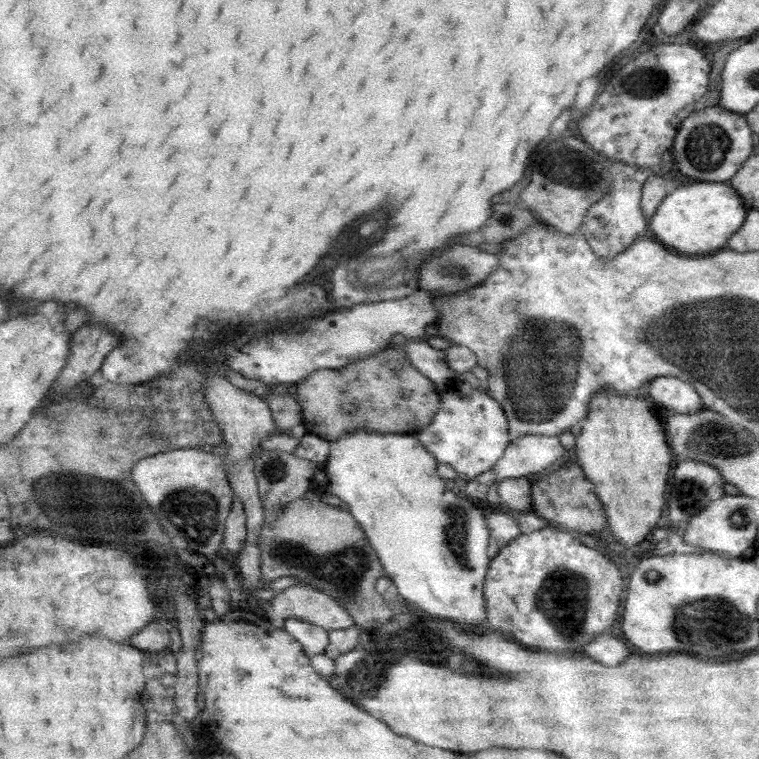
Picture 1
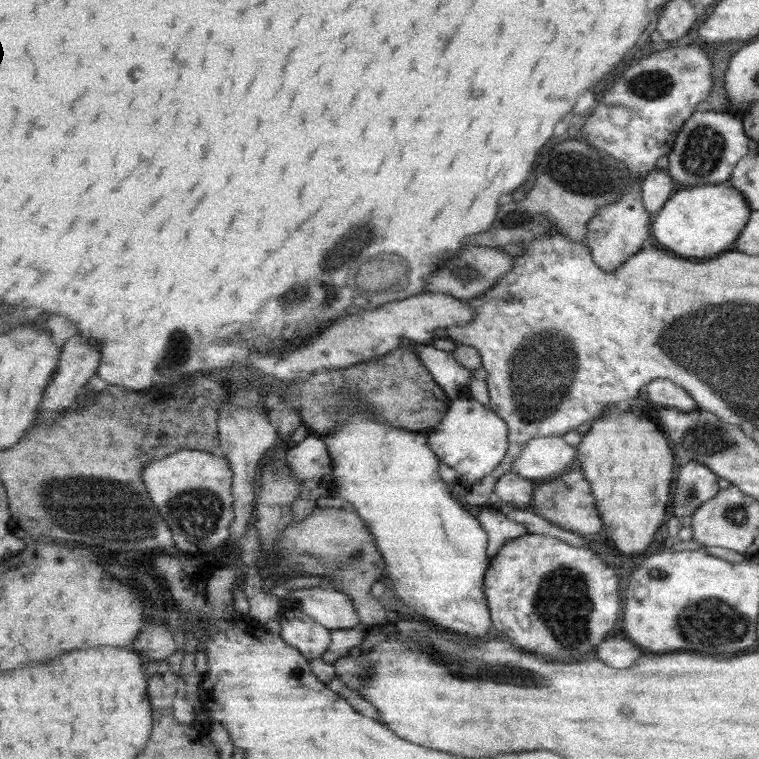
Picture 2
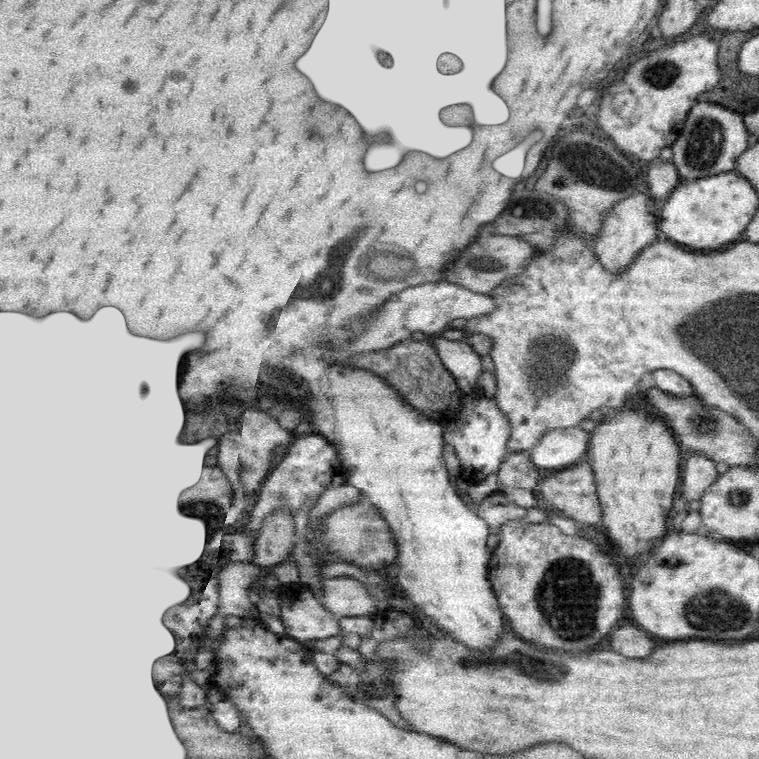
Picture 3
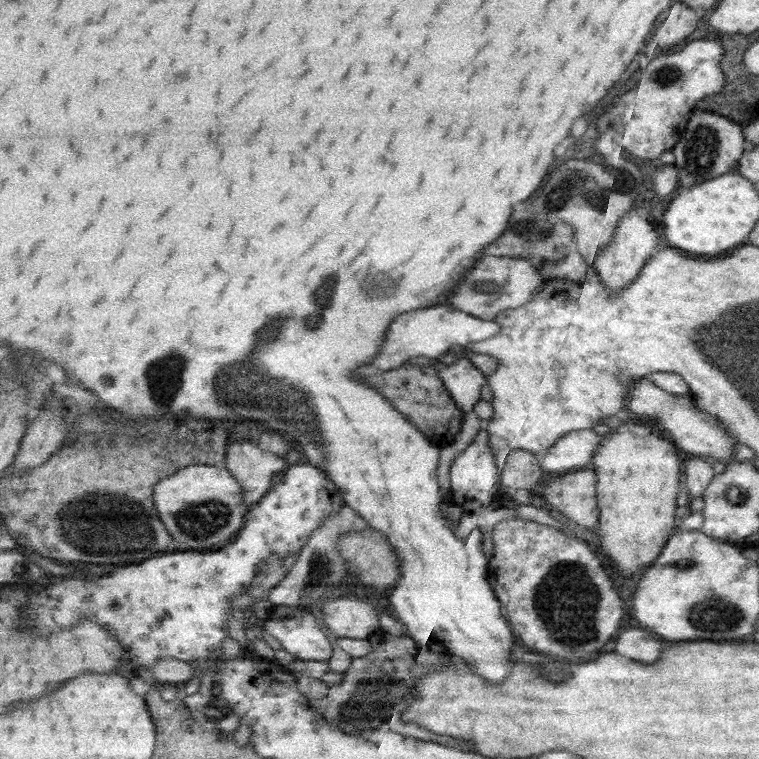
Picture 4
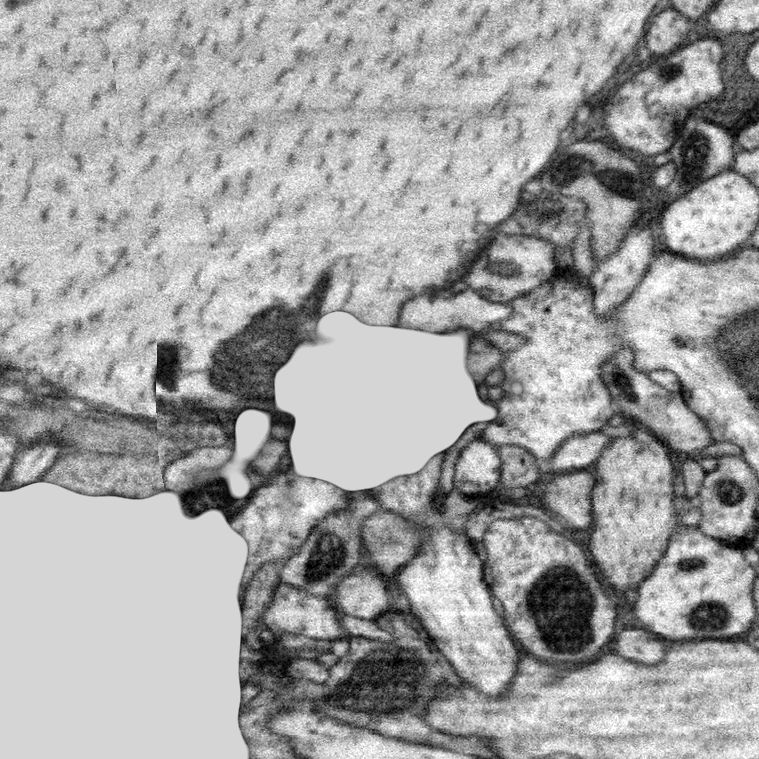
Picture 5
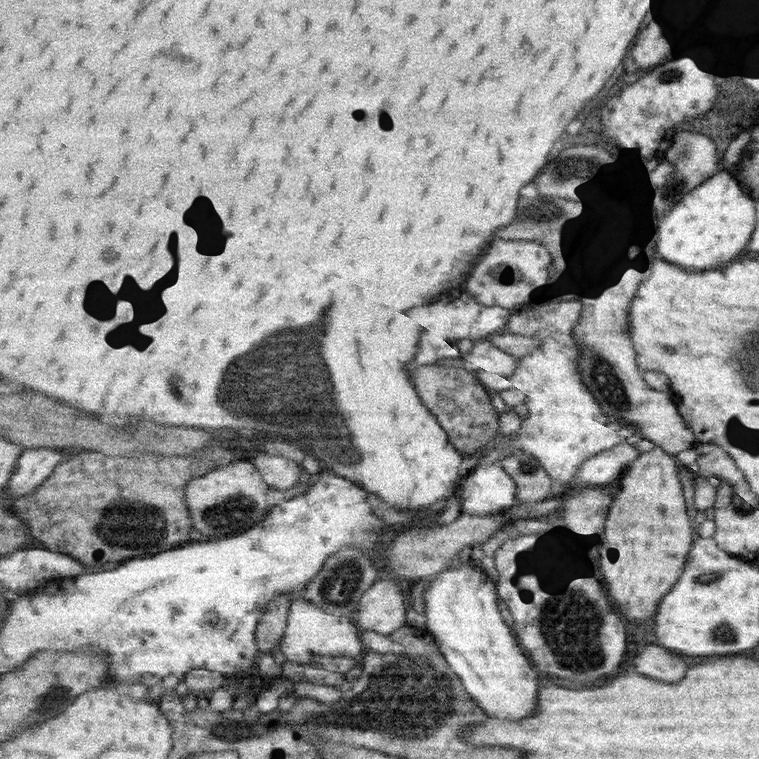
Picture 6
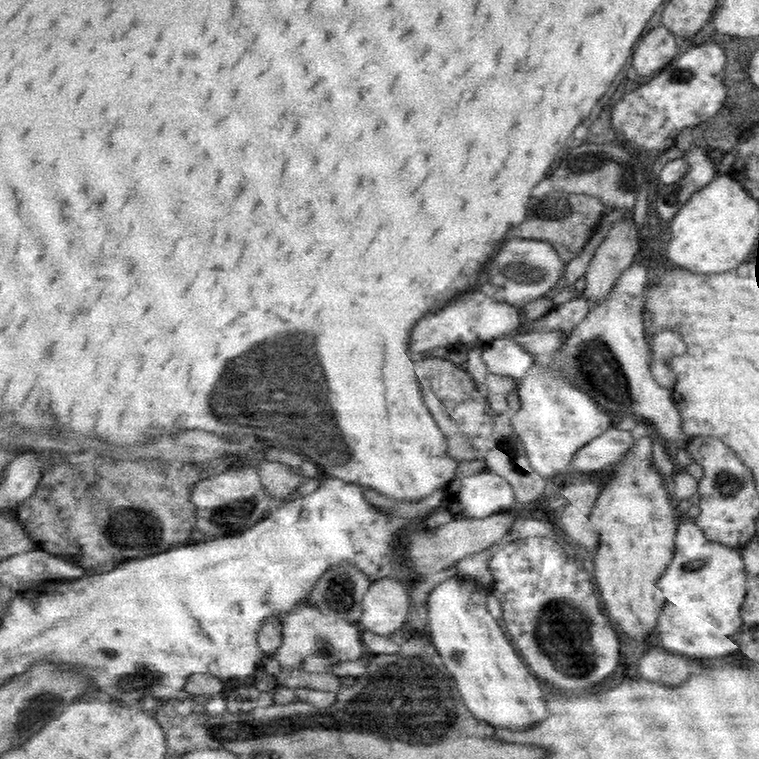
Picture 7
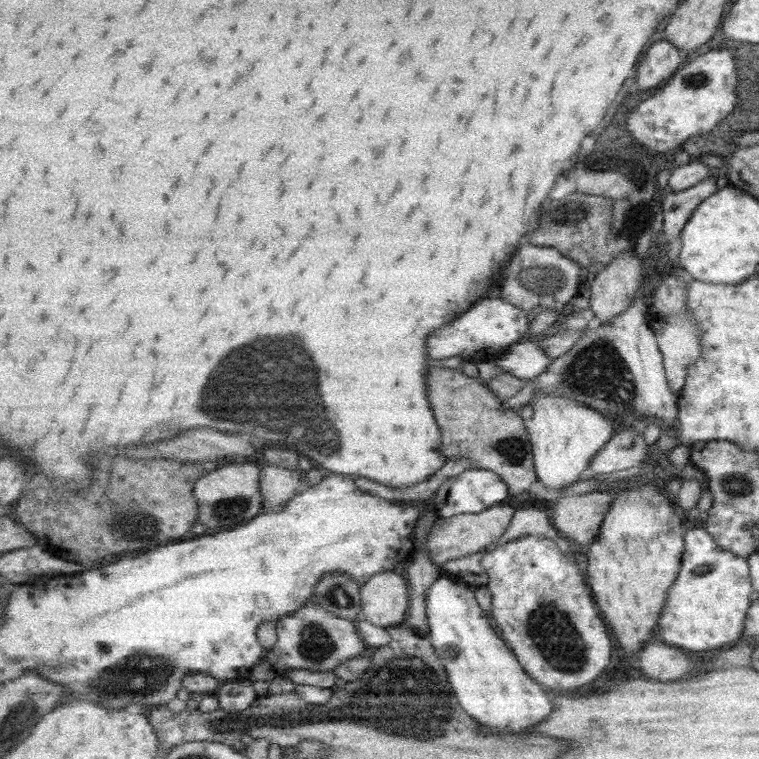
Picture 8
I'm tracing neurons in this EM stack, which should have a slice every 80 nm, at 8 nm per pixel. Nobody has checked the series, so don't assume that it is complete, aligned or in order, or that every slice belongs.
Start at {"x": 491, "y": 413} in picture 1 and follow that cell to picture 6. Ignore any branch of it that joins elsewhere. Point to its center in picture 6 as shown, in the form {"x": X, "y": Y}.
{"x": 490, "y": 488}

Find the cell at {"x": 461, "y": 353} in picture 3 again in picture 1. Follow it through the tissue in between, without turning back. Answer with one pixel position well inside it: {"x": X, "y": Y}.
{"x": 434, "y": 362}

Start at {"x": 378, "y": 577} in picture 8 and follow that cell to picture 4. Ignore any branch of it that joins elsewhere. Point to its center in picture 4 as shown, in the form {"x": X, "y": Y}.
{"x": 347, "y": 617}

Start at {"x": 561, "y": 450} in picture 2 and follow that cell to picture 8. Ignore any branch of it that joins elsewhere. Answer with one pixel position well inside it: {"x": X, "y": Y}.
{"x": 626, "y": 450}

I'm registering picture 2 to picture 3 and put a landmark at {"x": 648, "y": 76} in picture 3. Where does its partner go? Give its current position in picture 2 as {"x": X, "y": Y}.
{"x": 644, "y": 88}

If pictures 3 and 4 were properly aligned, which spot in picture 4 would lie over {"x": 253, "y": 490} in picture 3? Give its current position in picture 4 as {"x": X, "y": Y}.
{"x": 245, "y": 512}

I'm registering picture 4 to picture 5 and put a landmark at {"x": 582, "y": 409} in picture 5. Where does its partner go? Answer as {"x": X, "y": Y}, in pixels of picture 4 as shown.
{"x": 588, "y": 409}

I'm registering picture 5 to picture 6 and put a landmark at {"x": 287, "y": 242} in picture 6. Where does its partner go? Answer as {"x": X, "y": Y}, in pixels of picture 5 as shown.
{"x": 296, "y": 237}

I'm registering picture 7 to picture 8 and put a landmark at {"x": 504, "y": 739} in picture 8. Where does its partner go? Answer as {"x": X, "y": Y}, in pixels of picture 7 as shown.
{"x": 511, "y": 745}

